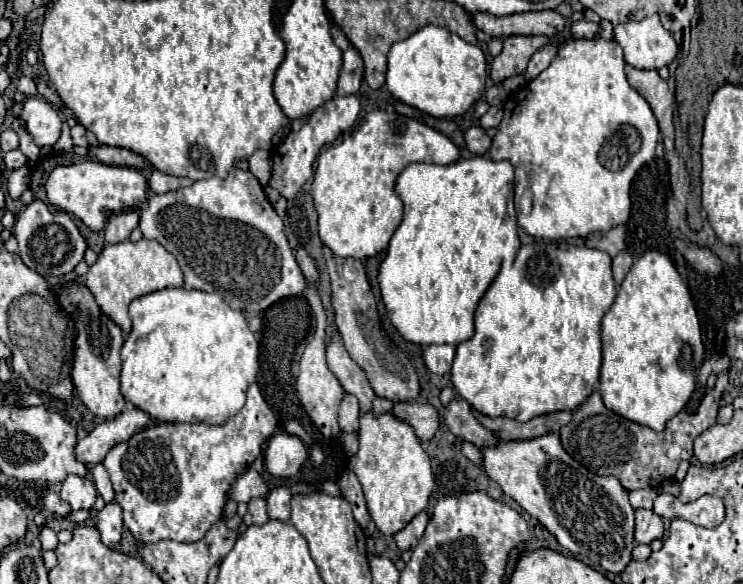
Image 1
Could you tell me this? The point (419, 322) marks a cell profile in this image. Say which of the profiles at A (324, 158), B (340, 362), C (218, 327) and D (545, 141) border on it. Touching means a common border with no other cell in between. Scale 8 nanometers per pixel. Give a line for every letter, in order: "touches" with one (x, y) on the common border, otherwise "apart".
A: touches (400, 196)
B: apart
C: apart
D: touches (514, 184)

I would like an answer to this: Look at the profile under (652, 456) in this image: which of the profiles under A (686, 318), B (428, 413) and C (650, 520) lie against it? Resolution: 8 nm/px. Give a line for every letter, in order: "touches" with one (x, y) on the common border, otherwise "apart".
A: touches (633, 420)
B: apart
C: apart

